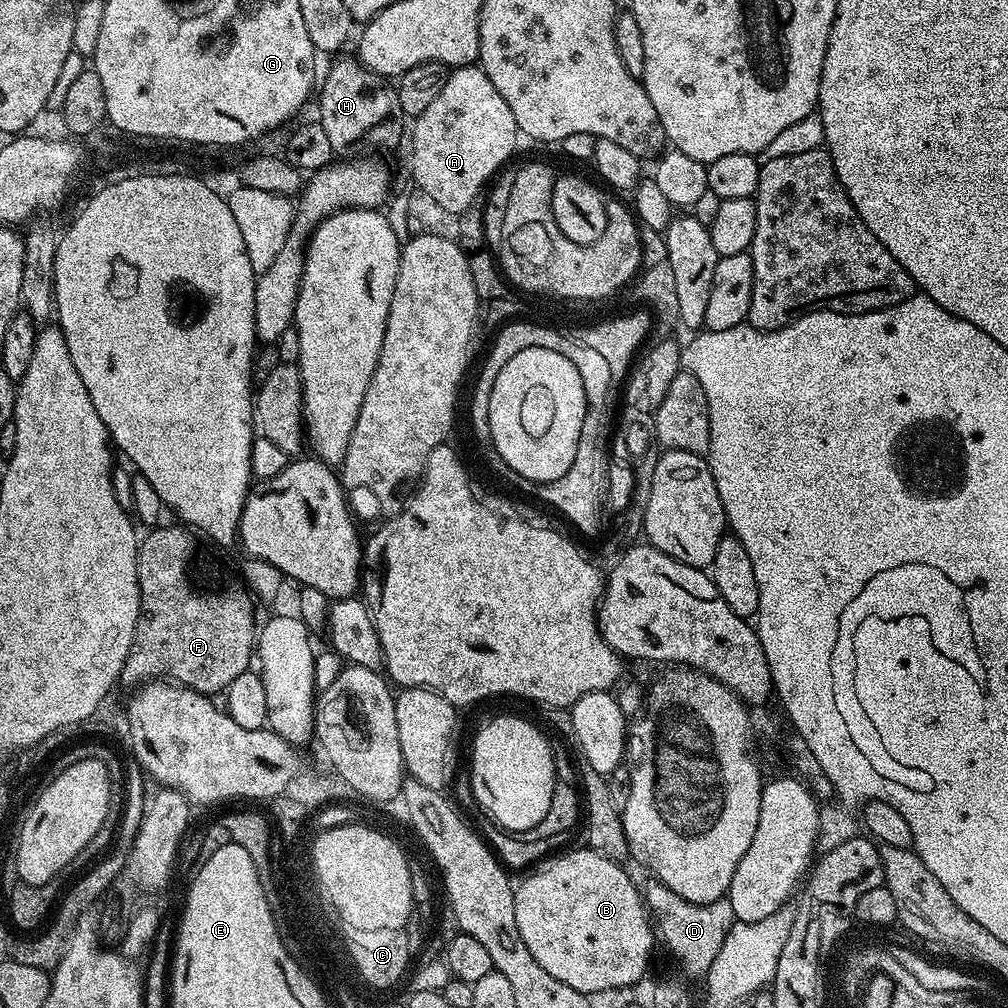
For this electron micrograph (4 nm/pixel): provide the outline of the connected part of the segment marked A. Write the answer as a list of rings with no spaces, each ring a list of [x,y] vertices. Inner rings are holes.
[[[465,66],[453,68],[447,73],[445,85],[435,95],[434,102],[411,121],[410,140],[411,136],[412,184],[430,194],[443,209],[459,214],[477,203],[489,181],[507,165],[504,163],[507,162],[508,155],[516,148],[518,129],[514,122],[514,114],[510,114],[510,106],[506,106],[502,94],[494,90],[494,82],[486,78],[479,66]]]

